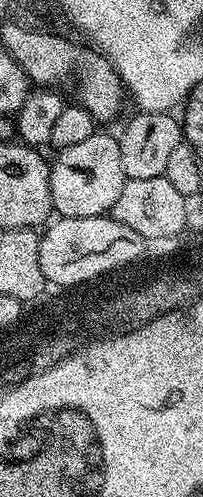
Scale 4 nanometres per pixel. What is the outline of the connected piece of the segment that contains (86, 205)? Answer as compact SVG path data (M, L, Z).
M103 130L96 131L94 136L85 138L78 146L69 146L58 153L56 160L50 161L52 170L51 178L51 206L59 216L69 218L89 218L90 216L105 216L110 213L117 198L121 198L123 183L127 176L123 173L121 166L121 146L118 139L113 135L106 136Z

